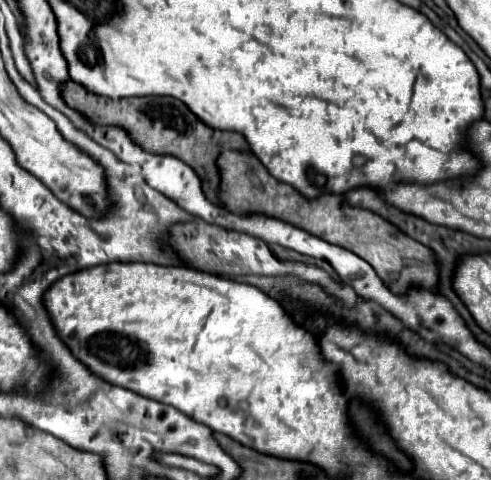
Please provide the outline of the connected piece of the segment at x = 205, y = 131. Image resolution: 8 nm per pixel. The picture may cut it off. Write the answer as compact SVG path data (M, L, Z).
M66 80L60 86L60 96L62 100L84 114L88 122L98 124L98 126L120 126L124 128L130 138L142 146L142 150L154 152L154 154L170 154L186 162L200 178L204 194L220 204L218 200L218 168L216 168L216 158L222 148L234 148L234 150L244 150L248 148L246 140L242 134L236 132L222 132L206 126L200 118L196 118L184 102L176 98L166 98L166 96L142 96L142 98L120 98L120 100L104 100L98 96L88 94L80 84Z

